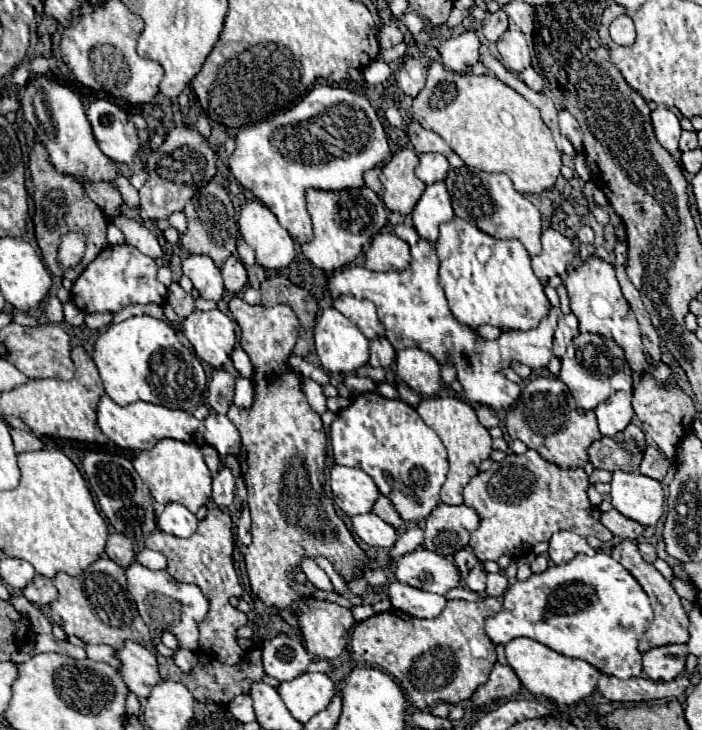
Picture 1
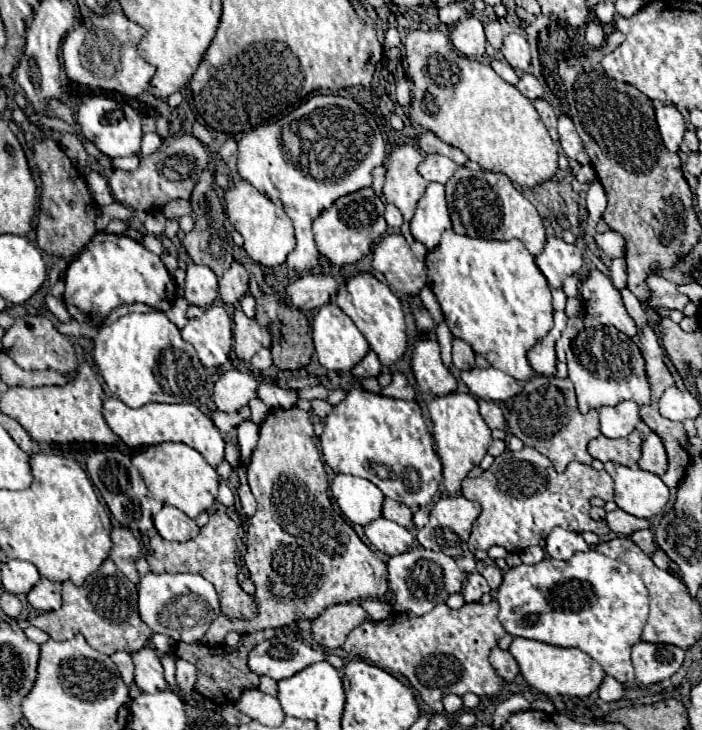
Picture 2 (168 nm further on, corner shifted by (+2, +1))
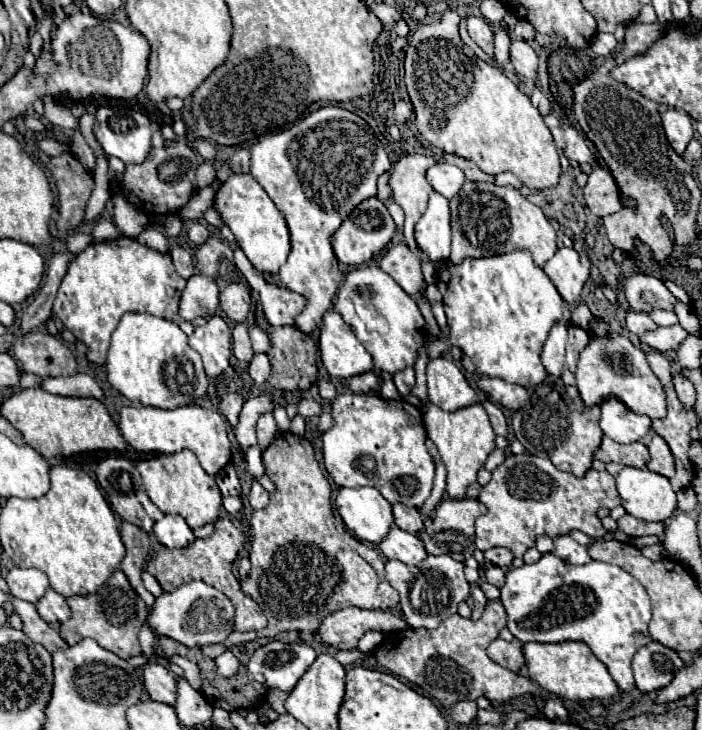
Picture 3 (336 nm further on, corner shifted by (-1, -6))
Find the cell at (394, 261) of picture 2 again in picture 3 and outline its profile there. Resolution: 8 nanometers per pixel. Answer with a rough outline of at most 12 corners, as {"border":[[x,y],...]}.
{"border":[[393,244],[381,258],[409,296],[419,296],[423,274],[407,244]]}

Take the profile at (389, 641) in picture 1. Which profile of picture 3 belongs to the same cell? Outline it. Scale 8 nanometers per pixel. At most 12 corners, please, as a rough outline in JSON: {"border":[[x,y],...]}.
{"border":[[507,612],[391,632],[385,670],[443,706],[509,702],[533,682],[485,652]]}

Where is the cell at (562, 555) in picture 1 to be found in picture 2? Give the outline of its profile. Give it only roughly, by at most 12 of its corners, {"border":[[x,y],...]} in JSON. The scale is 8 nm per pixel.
{"border":[[552,529],[546,551],[552,559],[570,559],[590,547],[576,531]]}

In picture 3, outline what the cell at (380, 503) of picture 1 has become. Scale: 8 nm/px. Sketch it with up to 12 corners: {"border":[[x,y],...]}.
{"border":[[393,504],[395,524],[411,534],[423,528],[417,508]]}

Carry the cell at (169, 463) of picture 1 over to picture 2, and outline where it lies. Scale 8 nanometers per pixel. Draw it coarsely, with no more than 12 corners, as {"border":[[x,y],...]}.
{"border":[[184,443],[131,458],[148,491],[188,517],[210,509],[218,473]]}

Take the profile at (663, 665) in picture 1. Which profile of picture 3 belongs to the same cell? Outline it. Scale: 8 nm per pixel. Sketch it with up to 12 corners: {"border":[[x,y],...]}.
{"border":[[659,642],[633,658],[641,692],[665,688],[683,668],[679,654]]}

